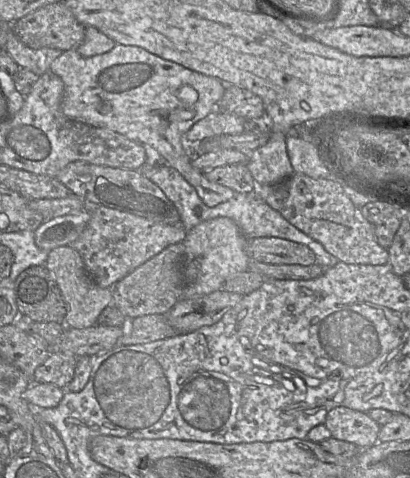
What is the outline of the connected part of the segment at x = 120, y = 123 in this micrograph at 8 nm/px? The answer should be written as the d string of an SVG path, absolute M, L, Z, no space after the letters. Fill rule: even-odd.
M116 44L104 54L84 58L77 50L64 51L49 69L64 83L62 111L68 118L121 134L151 147L162 161L176 169L196 190L202 201L214 207L228 201L235 191L209 181L192 165L185 133L216 109L227 85L217 78L189 70L147 50Z

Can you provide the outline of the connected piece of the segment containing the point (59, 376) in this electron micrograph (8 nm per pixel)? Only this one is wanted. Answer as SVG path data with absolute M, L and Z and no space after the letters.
M50 350L47 359L36 368L33 382L52 383L65 388L73 379L77 357L59 350Z

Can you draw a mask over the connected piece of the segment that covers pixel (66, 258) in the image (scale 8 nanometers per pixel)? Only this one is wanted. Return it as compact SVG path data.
M69 245L52 249L45 265L56 280L67 304L67 313L64 319L65 327L87 328L96 325L100 313L113 303L112 289L102 288L92 281L85 270L81 255Z

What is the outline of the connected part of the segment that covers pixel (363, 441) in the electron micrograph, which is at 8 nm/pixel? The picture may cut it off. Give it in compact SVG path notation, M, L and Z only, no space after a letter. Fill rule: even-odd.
M339 406L331 409L324 422L331 437L366 449L379 442L381 426L367 412Z

